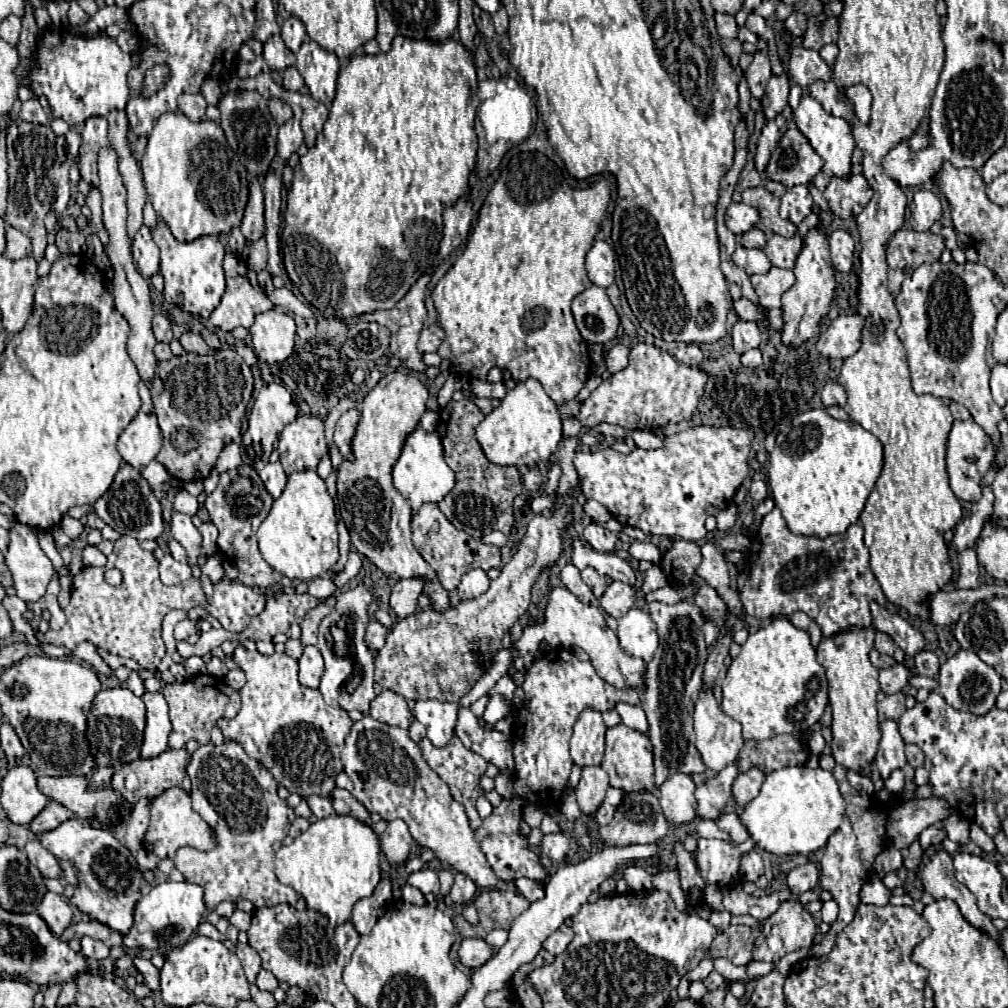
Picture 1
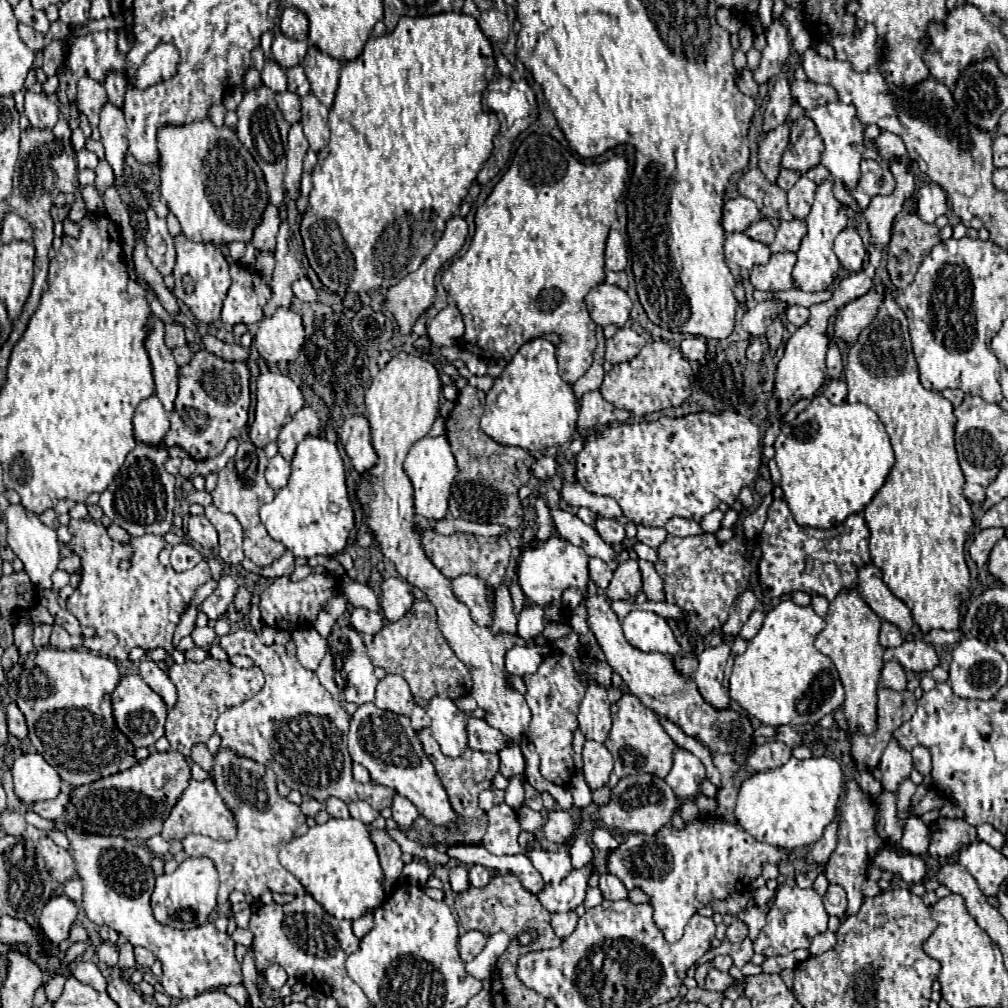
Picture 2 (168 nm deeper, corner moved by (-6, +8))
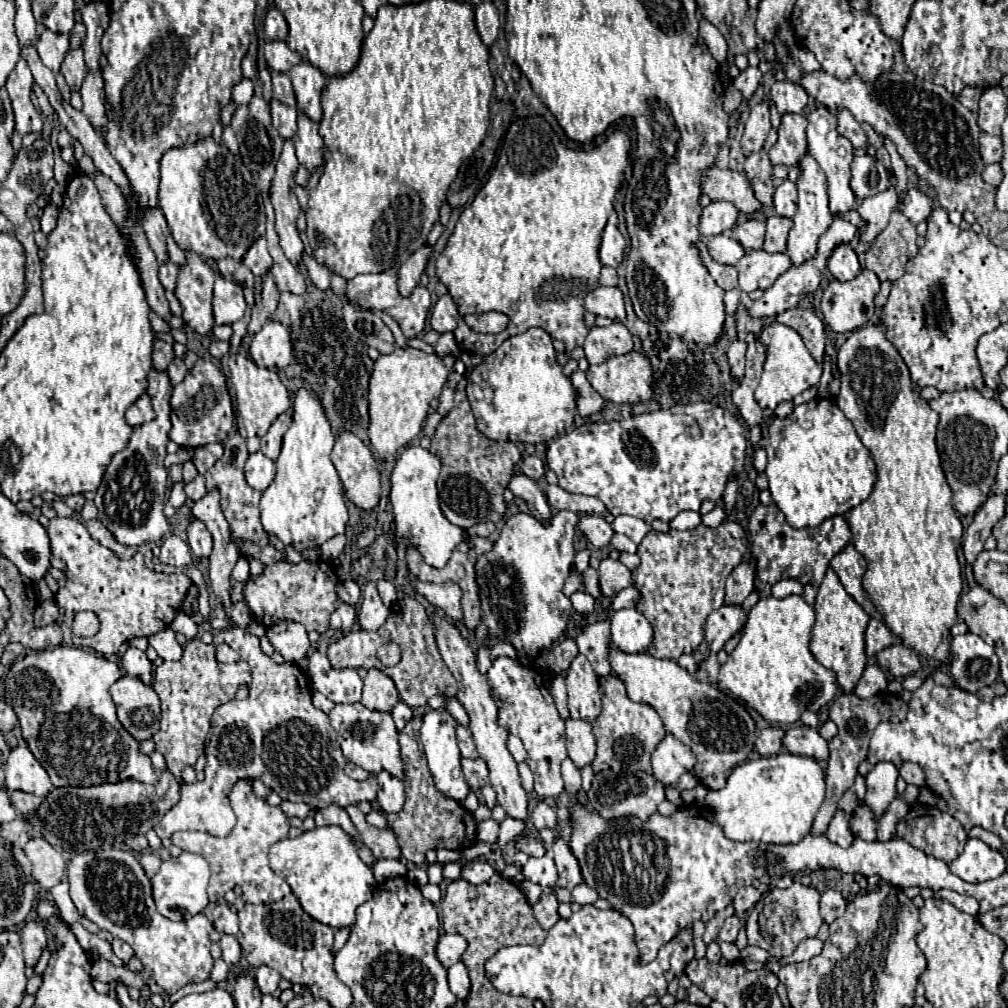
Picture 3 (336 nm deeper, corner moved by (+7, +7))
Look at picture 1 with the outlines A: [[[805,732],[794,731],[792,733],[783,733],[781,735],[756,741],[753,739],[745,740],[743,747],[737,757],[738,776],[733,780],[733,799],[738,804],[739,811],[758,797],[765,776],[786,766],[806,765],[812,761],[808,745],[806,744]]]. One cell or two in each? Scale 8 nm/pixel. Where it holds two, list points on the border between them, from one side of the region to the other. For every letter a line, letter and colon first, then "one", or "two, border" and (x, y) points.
A: two, border (739, 774), (755, 766), (764, 776)

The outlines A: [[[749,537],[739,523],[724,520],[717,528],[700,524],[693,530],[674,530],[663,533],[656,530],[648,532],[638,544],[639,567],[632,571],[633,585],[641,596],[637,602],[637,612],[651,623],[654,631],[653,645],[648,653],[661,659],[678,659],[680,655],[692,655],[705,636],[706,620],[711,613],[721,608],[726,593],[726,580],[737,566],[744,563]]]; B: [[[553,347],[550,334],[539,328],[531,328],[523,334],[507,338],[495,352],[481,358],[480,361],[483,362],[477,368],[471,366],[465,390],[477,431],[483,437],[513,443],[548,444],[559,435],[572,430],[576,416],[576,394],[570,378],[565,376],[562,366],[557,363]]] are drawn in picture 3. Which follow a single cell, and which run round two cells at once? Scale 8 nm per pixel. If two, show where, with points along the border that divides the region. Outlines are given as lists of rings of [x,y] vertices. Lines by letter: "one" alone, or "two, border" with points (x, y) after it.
A: one
B: one

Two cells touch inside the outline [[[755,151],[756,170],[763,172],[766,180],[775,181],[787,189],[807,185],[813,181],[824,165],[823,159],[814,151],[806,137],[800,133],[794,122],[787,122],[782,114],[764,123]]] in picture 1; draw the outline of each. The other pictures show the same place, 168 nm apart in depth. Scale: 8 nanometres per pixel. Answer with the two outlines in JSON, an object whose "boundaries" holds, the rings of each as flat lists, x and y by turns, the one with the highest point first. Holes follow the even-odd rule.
{"boundaries":[[[779,114,777,117,766,120,763,126,760,138,757,140,757,151,755,151,755,168,760,172,765,171,772,152,786,133,787,120]],[[787,122,787,131,772,152,763,174,766,180,790,189,813,181,823,165,823,159,800,133,796,124]]]}

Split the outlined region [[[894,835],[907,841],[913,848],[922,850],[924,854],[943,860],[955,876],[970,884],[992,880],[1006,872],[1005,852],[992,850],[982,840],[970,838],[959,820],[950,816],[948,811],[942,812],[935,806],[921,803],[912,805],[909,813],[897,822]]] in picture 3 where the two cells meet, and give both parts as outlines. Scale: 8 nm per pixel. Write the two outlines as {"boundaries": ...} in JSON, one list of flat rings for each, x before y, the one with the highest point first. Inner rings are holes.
{"boundaries":[[[914,804,910,807,903,819,896,824,894,835,902,840,907,841,913,848,922,850,924,854,943,860,949,865,963,852,965,843,969,839,968,831,963,828,959,820,948,814,948,811,942,812,935,806,925,804]],[[969,837,963,852,948,866,964,882,977,884,995,879,1006,872,1005,855,1003,851,992,850,982,840]]]}

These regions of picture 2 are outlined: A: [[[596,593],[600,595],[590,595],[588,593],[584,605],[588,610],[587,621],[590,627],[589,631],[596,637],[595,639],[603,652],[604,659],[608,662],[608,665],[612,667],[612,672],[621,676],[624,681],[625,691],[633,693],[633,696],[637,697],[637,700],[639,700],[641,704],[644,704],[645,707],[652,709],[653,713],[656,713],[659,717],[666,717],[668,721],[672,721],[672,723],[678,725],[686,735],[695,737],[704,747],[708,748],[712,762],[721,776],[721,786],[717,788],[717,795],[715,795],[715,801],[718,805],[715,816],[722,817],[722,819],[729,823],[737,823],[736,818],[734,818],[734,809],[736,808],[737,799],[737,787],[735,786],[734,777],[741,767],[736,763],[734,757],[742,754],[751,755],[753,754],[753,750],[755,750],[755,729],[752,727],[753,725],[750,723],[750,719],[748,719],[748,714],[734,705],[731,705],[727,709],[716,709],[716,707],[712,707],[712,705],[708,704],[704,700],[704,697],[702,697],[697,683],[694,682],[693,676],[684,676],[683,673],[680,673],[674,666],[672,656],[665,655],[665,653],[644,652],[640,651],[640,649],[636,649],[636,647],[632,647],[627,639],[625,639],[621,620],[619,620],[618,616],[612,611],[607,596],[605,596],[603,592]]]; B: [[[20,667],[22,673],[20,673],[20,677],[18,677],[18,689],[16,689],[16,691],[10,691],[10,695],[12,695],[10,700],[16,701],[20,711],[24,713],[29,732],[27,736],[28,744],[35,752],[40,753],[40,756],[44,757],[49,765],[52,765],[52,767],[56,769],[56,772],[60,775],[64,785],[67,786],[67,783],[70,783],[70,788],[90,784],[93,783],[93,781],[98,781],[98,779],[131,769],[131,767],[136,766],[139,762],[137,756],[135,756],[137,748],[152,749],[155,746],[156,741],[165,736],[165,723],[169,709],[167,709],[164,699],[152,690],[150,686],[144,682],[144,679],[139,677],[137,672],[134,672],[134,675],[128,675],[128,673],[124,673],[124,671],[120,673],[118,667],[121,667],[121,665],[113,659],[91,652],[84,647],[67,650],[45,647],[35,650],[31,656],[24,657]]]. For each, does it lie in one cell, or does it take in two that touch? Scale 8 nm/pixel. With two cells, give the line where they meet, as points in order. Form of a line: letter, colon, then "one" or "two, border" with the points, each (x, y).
A: one
B: two, border (124, 673), (110, 695), (112, 716), (116, 726), (136, 748)

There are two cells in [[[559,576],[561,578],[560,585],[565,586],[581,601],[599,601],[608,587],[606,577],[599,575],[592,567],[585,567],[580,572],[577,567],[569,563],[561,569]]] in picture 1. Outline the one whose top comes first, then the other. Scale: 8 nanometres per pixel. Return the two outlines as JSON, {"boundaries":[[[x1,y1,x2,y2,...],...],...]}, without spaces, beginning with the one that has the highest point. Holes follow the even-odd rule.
{"boundaries":[[[569,563,561,569,559,576,561,578,560,585,565,586,578,600,594,601,595,595,593,595,592,589,582,581,581,572,577,567]],[[585,567,581,572,581,578,592,589,593,595,595,595,594,601,599,601,608,587,606,577,599,575,596,569,592,567]]]}

